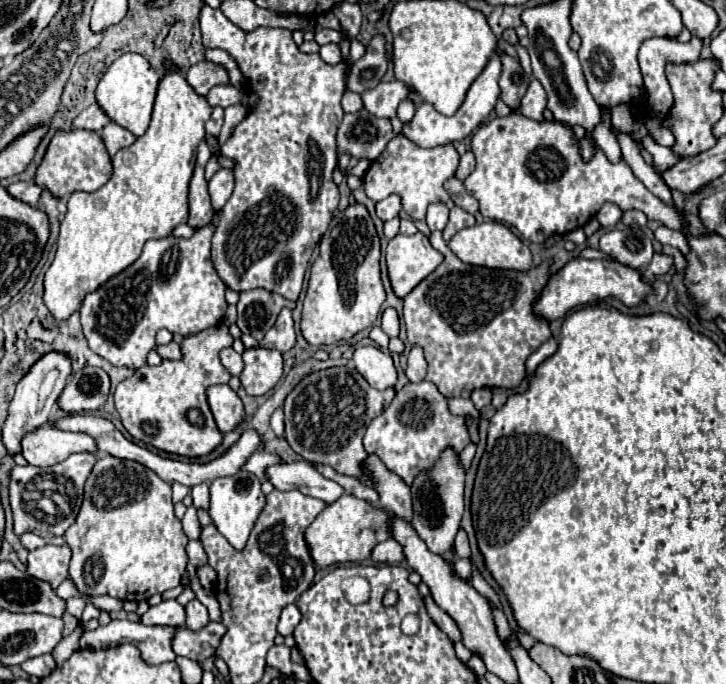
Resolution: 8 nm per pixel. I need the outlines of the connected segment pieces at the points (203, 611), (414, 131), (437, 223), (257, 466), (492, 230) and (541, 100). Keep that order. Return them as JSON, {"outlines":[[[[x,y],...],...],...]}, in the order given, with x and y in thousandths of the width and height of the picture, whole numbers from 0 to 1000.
{"outlines":[[[[271,874],[255,886],[255,895],[258,895],[258,912],[255,912],[255,915],[258,915],[260,921],[277,921],[280,915],[288,912],[285,889],[282,889]]],[[[679,79],[674,94],[668,96],[668,102],[654,114],[654,120],[649,123],[638,152],[632,155],[632,161],[624,167],[624,170],[610,170],[605,167],[594,152],[577,152],[574,161],[572,161],[572,170],[555,181],[555,190],[552,196],[558,202],[563,202],[566,208],[572,208],[574,213],[580,216],[599,216],[599,213],[607,213],[607,211],[618,211],[618,208],[627,208],[627,205],[638,205],[640,199],[646,199],[660,181],[665,181],[674,170],[674,164],[682,158],[682,149],[685,149],[685,140],[687,140],[687,108],[690,108],[690,91],[687,91],[687,82]]],[[[594,298],[591,301],[585,325],[594,336],[610,336],[616,322],[618,322],[618,304],[613,298]]],[[[351,661],[348,667],[343,667],[343,678],[337,678],[337,687],[348,690],[360,702],[365,702],[365,684],[373,678],[384,678],[384,675],[387,673],[371,661]]],[[[665,325],[665,327],[654,327],[649,333],[640,333],[635,339],[629,339],[621,354],[618,363],[624,365],[624,371],[652,389],[671,389],[671,392],[701,392],[701,395],[729,395],[734,380],[731,380],[731,365],[693,327],[687,325]]],[[[734,117],[723,135],[723,140],[718,143],[718,152],[715,158],[707,158],[704,164],[707,167],[720,167],[731,175],[748,175],[748,161],[751,161],[751,152],[753,152],[753,137],[748,132],[748,126]]]]}

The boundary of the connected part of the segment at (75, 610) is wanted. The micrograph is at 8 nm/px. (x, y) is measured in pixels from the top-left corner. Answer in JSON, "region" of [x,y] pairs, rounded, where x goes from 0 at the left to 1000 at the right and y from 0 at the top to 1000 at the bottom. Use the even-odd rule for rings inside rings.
{"region":[[[103,871],[103,874],[95,874],[95,877],[90,877],[90,886],[92,886],[92,895],[95,895],[98,901],[109,904],[109,901],[114,898],[114,889],[117,889],[117,877]]]}

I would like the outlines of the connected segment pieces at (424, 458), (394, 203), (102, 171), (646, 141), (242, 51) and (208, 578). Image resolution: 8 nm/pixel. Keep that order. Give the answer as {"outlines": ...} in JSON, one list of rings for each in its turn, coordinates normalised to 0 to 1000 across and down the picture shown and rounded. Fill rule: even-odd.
{"outlines":[[[[577,558],[577,561],[561,561],[552,573],[541,582],[539,594],[519,608],[500,640],[500,652],[506,664],[517,664],[525,670],[525,675],[552,696],[558,708],[569,708],[569,702],[580,690],[591,690],[596,678],[602,678],[602,667],[613,655],[624,655],[629,664],[646,649],[646,629],[638,608],[624,608],[616,594],[616,582],[602,570],[594,558]]],[[[547,284],[533,287],[530,292],[519,295],[517,304],[519,304],[519,316],[522,316],[528,325],[533,325],[533,322],[550,316],[550,310],[552,310],[552,289],[550,289]]],[[[92,190],[79,193],[65,216],[65,225],[51,246],[48,266],[67,275],[76,287],[90,287],[103,278],[128,281],[139,275],[153,257],[153,234],[145,219],[145,211],[134,193],[123,190]]],[[[886,199],[886,202],[883,202],[883,213],[899,228],[899,234],[902,234],[902,249],[916,249],[916,246],[921,246],[921,243],[927,243],[927,240],[933,240],[933,237],[938,234],[938,231],[930,228],[921,216],[908,213],[897,199]]],[[[285,6],[277,12],[274,32],[282,70],[304,70],[315,76],[335,111],[343,117],[346,129],[357,137],[357,152],[351,161],[340,167],[318,202],[304,213],[307,228],[326,234],[321,246],[324,278],[307,301],[307,313],[302,316],[293,345],[291,380],[304,409],[324,427],[362,421],[409,442],[428,368],[448,342],[467,298],[467,275],[459,266],[456,251],[464,243],[461,193],[472,173],[470,143],[475,137],[475,111],[481,94],[472,88],[464,94],[450,94],[439,79],[417,79],[406,67],[401,44],[393,41],[360,38],[346,50],[337,50],[318,29],[313,29],[302,12],[291,12]]],[[[280,827],[280,830],[271,833],[271,839],[274,839],[274,851],[277,851],[277,857],[282,863],[293,863],[296,860],[296,854],[299,854],[299,836],[293,836],[293,830]]]]}

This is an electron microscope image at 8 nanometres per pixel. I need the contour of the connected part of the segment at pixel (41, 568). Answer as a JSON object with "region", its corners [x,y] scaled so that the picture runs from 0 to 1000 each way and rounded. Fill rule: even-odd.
{"region":[[[62,795],[59,801],[48,801],[40,807],[37,819],[37,836],[51,845],[70,854],[73,863],[92,845],[92,830],[98,819],[98,801],[92,795],[73,798]]]}

